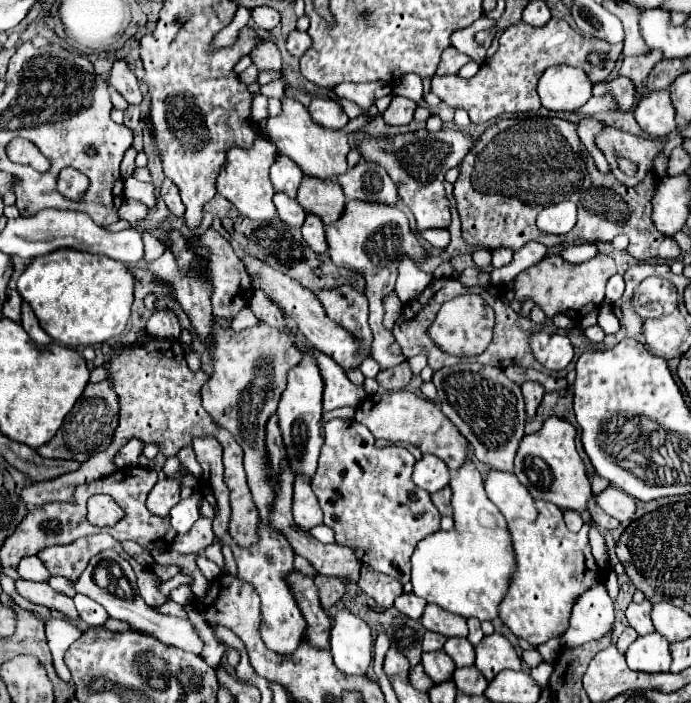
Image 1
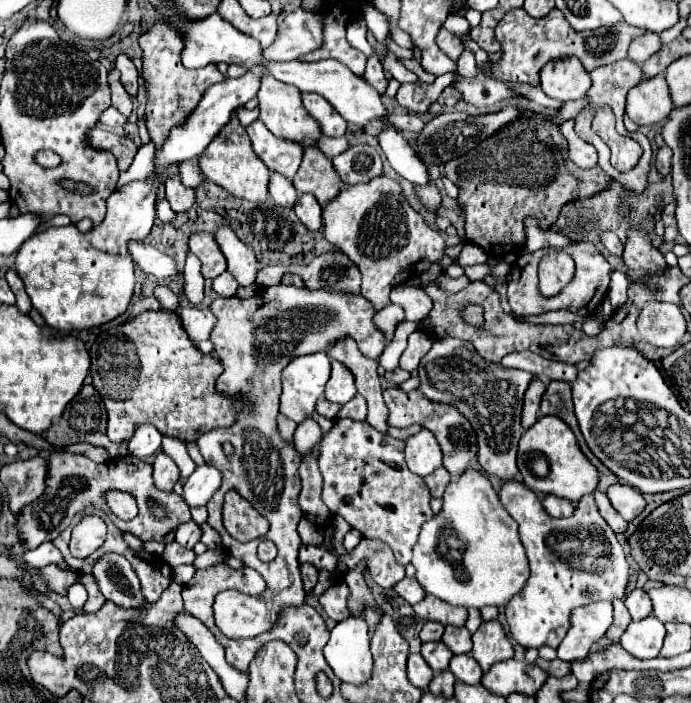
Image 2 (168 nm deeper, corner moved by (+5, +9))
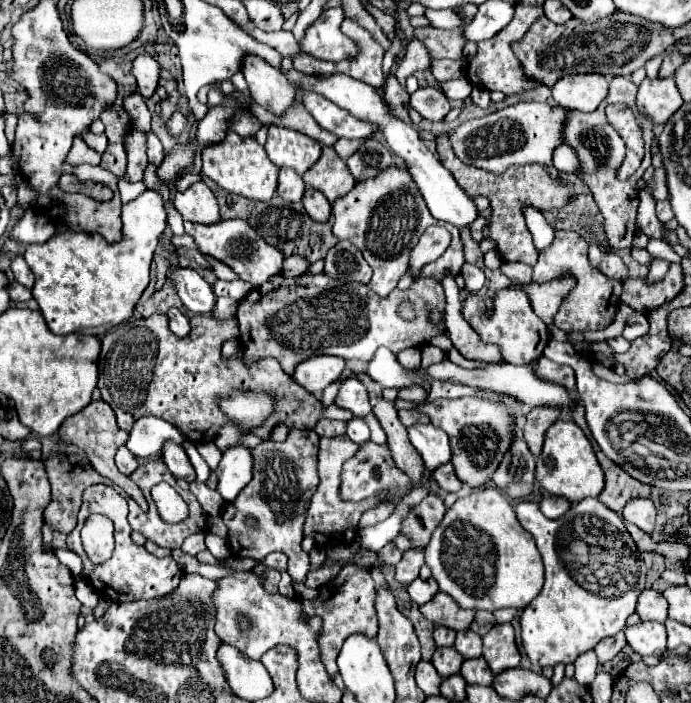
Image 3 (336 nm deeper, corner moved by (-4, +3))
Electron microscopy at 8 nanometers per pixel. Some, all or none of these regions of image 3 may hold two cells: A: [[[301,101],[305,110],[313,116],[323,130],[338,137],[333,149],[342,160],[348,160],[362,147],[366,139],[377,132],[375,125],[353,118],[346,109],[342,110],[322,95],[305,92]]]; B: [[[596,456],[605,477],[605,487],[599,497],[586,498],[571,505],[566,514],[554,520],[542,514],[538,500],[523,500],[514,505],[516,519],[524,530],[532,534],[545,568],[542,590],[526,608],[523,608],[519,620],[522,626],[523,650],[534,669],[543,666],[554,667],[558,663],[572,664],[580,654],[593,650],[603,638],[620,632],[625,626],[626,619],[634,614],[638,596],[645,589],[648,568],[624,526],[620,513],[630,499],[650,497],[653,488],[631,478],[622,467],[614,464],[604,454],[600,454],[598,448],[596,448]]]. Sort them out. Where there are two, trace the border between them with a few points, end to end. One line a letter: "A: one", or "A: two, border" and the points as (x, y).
A: two, border (338, 139), (359, 137), (365, 139)
B: two, border (599, 497), (601, 501), (619, 514)

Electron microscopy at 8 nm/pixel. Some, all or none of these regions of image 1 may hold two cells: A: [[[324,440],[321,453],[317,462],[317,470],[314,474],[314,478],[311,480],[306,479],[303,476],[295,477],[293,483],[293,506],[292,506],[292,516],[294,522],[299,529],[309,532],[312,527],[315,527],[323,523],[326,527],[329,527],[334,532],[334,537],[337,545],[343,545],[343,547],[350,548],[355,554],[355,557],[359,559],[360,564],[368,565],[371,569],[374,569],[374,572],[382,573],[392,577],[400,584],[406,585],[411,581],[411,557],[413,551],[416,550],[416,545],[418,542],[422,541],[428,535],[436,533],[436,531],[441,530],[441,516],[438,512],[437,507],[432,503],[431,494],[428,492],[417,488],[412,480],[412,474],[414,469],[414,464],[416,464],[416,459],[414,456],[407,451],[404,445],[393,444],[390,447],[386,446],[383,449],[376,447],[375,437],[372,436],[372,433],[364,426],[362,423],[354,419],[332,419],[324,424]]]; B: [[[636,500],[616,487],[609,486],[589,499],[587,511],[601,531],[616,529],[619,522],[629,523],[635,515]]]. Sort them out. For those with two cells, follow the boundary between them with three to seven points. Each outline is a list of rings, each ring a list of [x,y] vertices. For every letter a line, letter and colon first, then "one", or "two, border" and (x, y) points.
A: two, border (311, 480), (310, 487), (317, 499), (323, 522)
B: two, border (593, 498), (606, 513), (618, 522)

